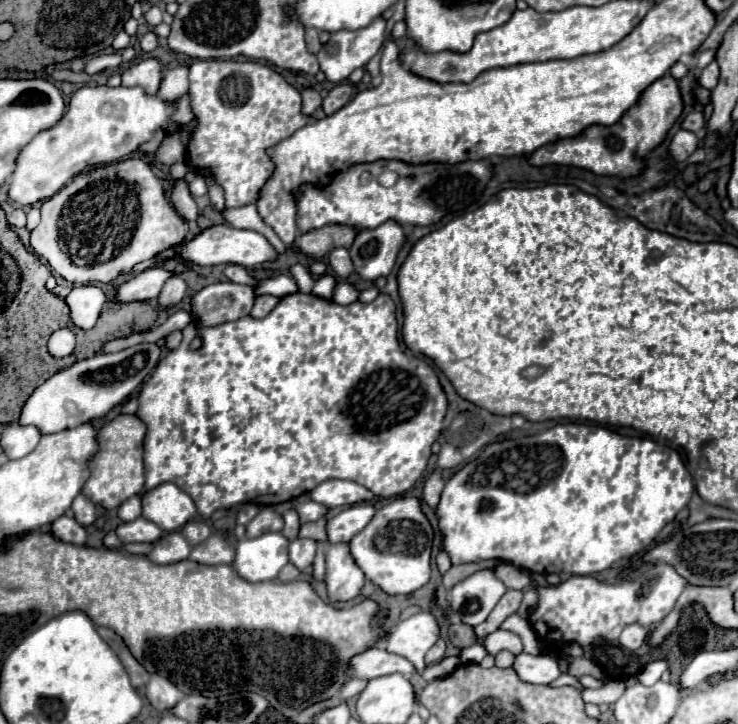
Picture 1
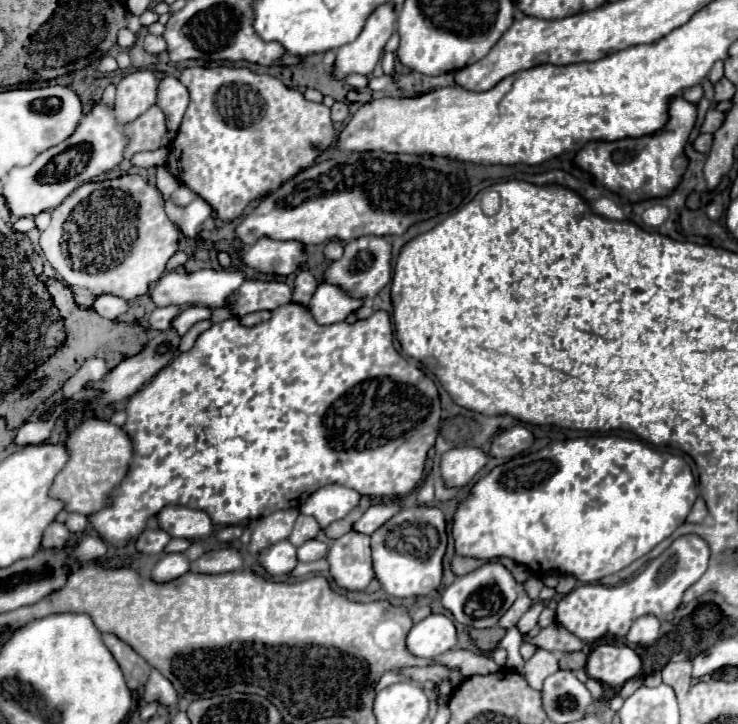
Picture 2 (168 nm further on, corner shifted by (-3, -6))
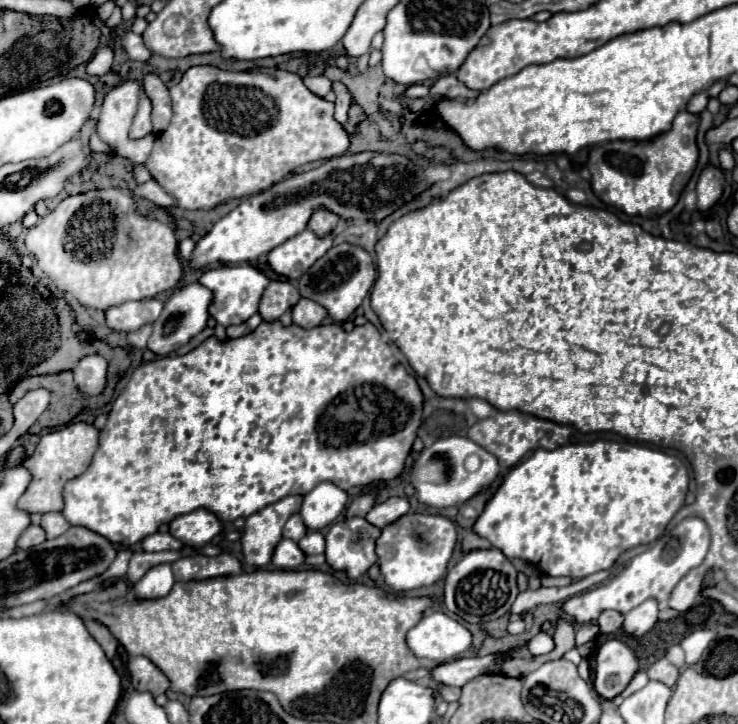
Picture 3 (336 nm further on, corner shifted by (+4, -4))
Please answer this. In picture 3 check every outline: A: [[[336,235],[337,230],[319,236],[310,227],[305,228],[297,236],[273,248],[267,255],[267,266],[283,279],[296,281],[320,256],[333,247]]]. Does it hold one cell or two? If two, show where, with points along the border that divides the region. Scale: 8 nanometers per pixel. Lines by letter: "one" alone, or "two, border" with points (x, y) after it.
A: one

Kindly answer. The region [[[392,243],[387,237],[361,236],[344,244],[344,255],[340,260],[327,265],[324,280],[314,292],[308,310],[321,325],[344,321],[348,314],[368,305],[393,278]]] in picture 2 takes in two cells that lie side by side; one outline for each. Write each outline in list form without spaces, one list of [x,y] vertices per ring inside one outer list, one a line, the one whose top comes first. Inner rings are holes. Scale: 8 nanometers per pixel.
[[[361,236],[344,244],[344,255],[340,260],[327,265],[324,280],[335,284],[355,298],[374,298],[393,278],[392,243],[387,237]]]
[[[323,281],[314,292],[308,310],[321,325],[344,321],[348,314],[368,305],[366,298],[355,298],[335,284]]]

